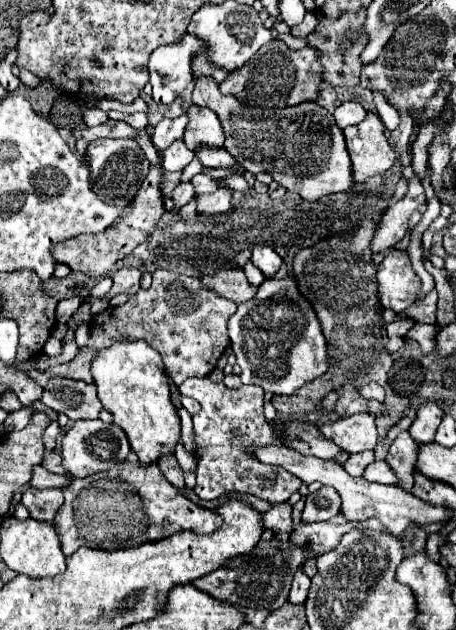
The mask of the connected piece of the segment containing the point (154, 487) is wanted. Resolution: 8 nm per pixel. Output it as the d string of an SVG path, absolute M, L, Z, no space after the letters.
M134 452L124 462L108 472L90 478L74 478L64 490L64 504L56 514L56 532L60 536L62 552L74 554L80 546L116 550L140 546L142 542L162 540L176 532L191 530L196 534L216 531L222 518L208 508L196 506L182 496L158 470L158 464L140 466Z

